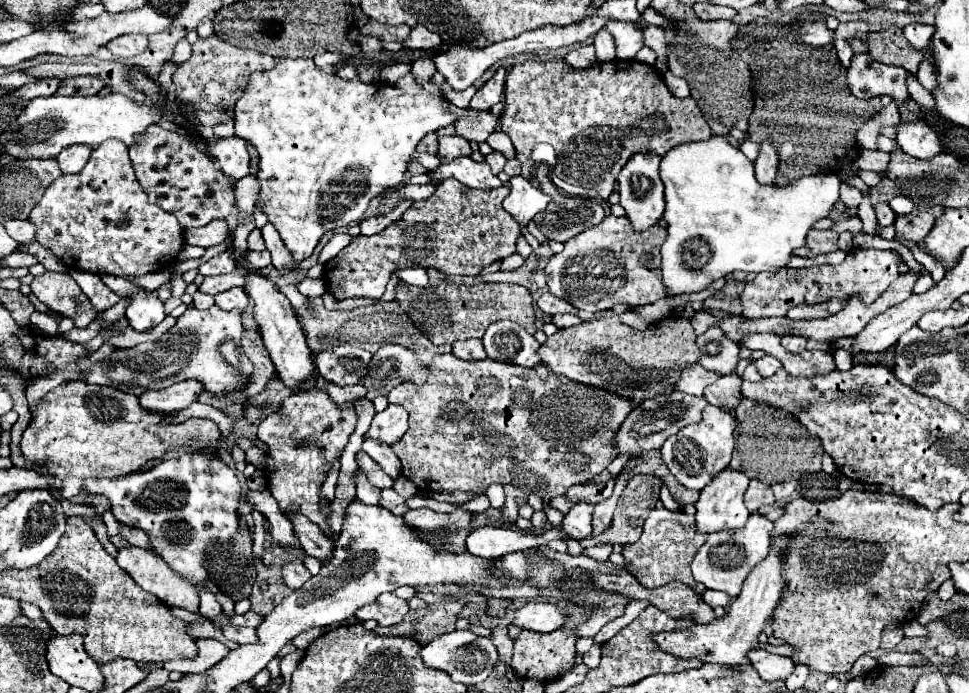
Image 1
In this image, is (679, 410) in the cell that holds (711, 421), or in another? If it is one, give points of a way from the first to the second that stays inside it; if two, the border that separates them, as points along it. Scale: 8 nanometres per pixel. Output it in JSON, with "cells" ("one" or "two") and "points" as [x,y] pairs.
{"cells":"two","points":[[659,449],[662,448],[664,442],[670,436],[677,434],[688,424],[699,422],[702,419],[703,411],[709,405]]}

